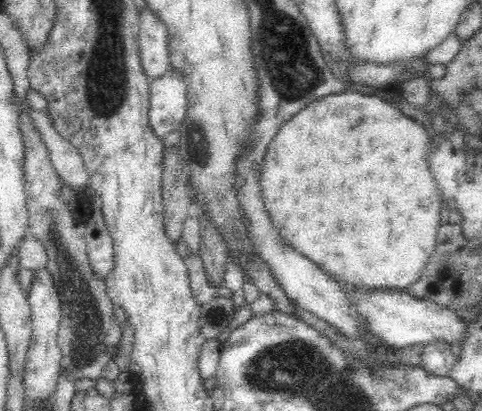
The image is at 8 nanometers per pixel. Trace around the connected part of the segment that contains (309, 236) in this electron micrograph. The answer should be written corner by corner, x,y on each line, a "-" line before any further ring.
347,90
343,93
333,93
313,99
284,122
268,144
261,174
261,191
266,211
269,212
272,224
280,233
282,240
317,263
337,282
348,282
371,288
408,289
409,285
418,279
428,256
434,251
437,231
441,225
440,209
443,206
440,205
438,185
426,163
430,148
431,141
426,129
412,117
406,117
402,110
392,107
390,101
378,95
363,95
358,91

